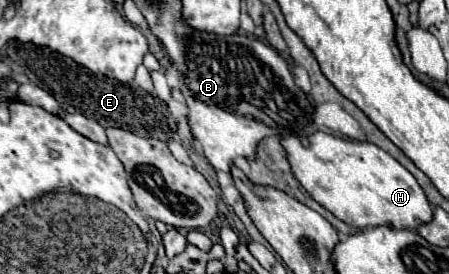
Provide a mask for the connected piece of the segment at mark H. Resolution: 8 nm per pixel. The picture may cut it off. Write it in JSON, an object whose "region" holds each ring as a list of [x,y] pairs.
{"region":[[[313,132],[307,136],[307,144],[299,136],[281,138],[281,146],[287,152],[291,174],[305,188],[305,192],[335,218],[357,226],[395,226],[395,230],[417,228],[417,222],[425,224],[433,216],[421,186],[391,154],[379,146],[363,140],[349,140],[325,132]]]}

